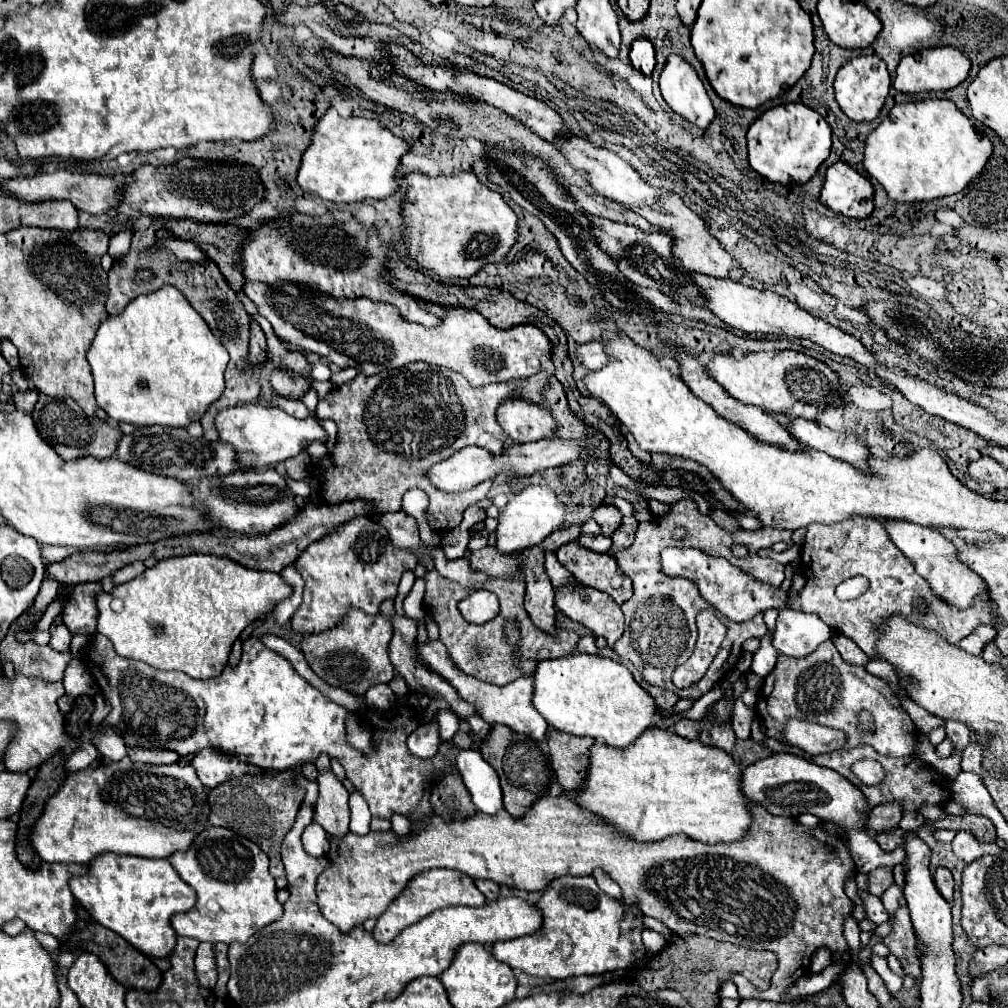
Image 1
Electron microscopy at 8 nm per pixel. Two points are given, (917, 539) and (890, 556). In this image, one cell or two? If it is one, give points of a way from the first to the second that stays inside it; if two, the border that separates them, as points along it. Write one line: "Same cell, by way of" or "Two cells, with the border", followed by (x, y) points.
Two cells, with the border (889, 534), (890, 540), (896, 545), (896, 548), (899, 548), (900, 552), (907, 556), (907, 559), (910, 559), (914, 565)

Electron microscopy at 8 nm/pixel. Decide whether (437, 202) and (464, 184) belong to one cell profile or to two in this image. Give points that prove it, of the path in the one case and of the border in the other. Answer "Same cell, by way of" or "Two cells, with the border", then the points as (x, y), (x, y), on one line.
Same cell, by way of (451, 191)

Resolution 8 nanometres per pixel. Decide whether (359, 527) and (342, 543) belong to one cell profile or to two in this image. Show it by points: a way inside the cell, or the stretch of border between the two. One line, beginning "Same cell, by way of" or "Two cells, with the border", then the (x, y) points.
Same cell, by way of (350, 533)

